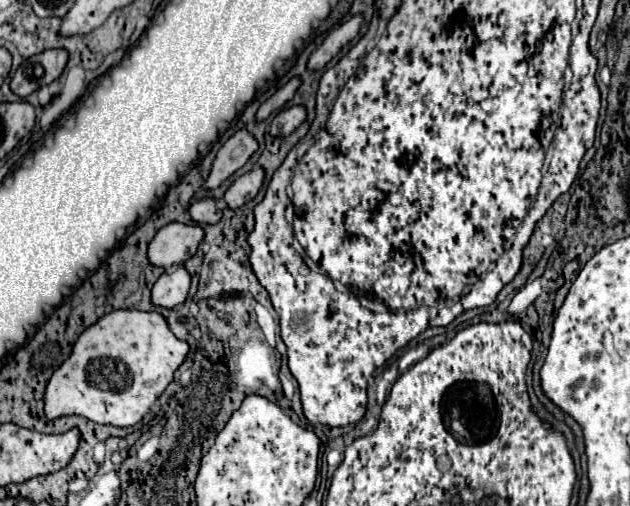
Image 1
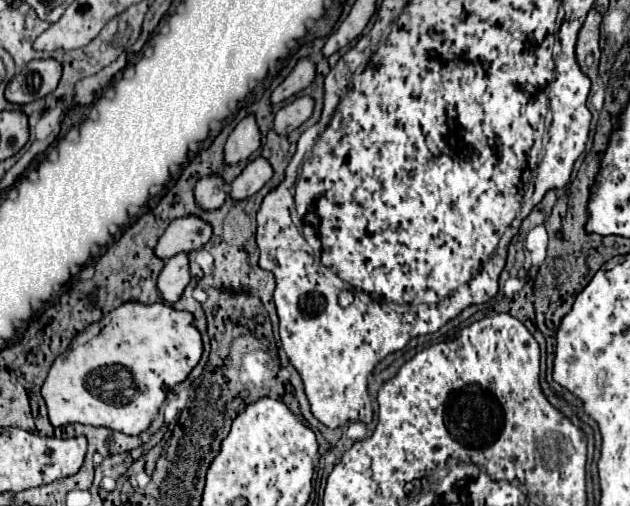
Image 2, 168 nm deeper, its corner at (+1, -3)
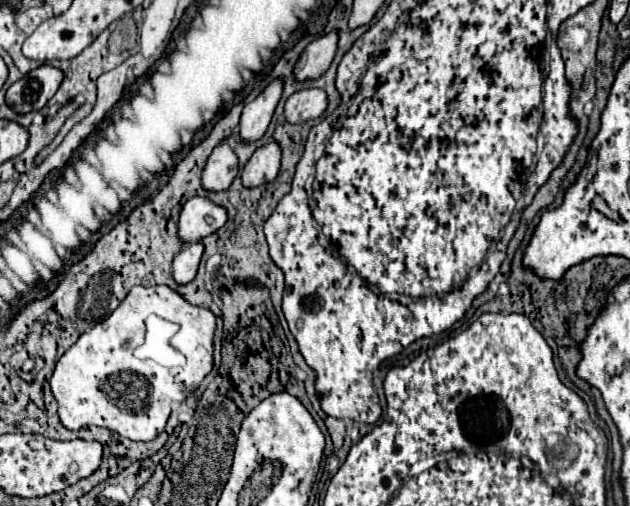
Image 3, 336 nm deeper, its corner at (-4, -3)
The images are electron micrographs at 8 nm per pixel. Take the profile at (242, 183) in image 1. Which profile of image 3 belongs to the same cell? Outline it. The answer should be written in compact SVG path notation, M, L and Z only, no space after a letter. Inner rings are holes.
M271 141L263 147L259 147L251 159L247 161L241 179L245 187L257 187L263 183L269 183L279 173L279 161L281 161L281 147L277 141Z

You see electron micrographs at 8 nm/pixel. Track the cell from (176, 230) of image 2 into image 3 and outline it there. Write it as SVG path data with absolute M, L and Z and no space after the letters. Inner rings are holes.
M191 197L183 205L179 219L179 237L185 243L201 241L203 237L221 229L227 221L227 211L221 205L215 205L207 197Z

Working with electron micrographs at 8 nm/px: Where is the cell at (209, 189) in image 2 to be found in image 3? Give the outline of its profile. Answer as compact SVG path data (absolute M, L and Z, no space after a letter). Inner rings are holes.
M223 139L207 159L203 171L203 187L207 191L227 191L237 171L239 171L239 159L229 141Z

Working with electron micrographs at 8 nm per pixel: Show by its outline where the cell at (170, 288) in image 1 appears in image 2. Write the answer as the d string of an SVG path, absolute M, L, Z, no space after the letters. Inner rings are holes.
M178 253L164 263L164 269L158 277L158 291L166 303L176 303L182 297L188 283L190 283L188 255Z

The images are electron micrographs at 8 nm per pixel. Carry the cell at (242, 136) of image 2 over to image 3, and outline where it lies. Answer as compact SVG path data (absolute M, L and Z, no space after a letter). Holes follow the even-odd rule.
M275 77L249 105L245 105L239 133L245 141L257 141L269 127L273 111L283 93L283 77Z

